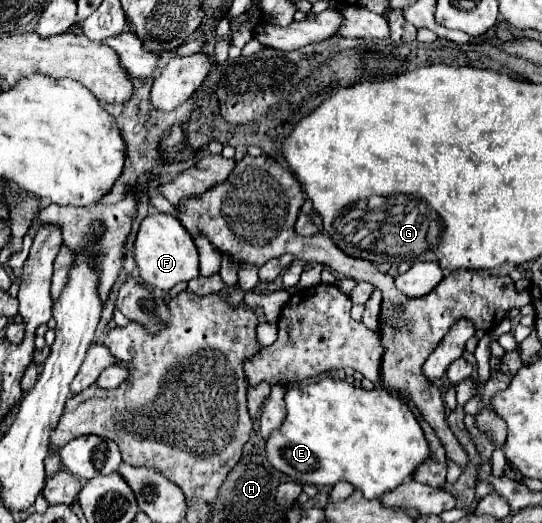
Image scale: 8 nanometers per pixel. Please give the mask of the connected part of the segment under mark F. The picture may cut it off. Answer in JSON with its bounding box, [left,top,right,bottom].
[134,214,198,290]

